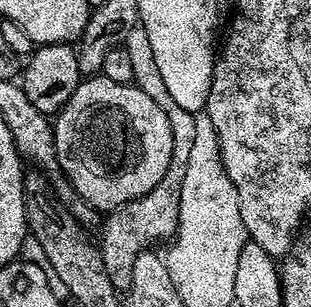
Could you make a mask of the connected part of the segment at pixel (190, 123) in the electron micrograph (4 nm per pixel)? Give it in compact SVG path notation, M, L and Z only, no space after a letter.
M141 27L129 31L125 48L129 51L133 66L133 84L145 91L145 95L149 95L149 99L153 99L153 103L165 111L165 119L169 119L169 127L173 130L173 159L169 159L169 171L165 171L161 183L157 183L149 195L141 195L141 199L133 199L104 216L107 218L103 221L103 241L99 251L104 259L105 271L118 291L130 290L133 259L137 259L137 255L148 252L158 241L167 243L174 238L181 215L181 179L185 179L185 167L189 163L189 151L197 131L195 114L185 111L185 107L174 101L165 88L161 71L157 68L157 59L153 56L153 46L149 44L149 35Z

